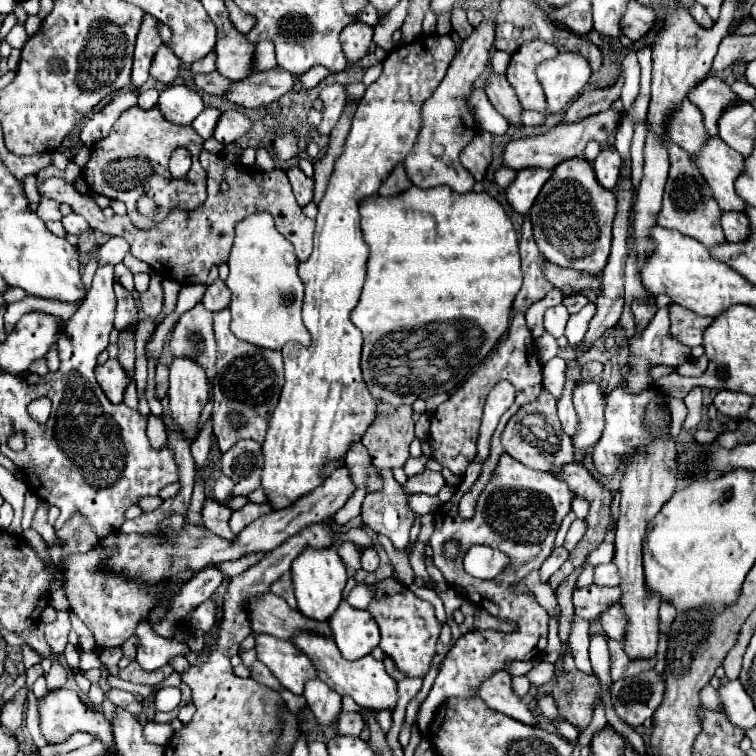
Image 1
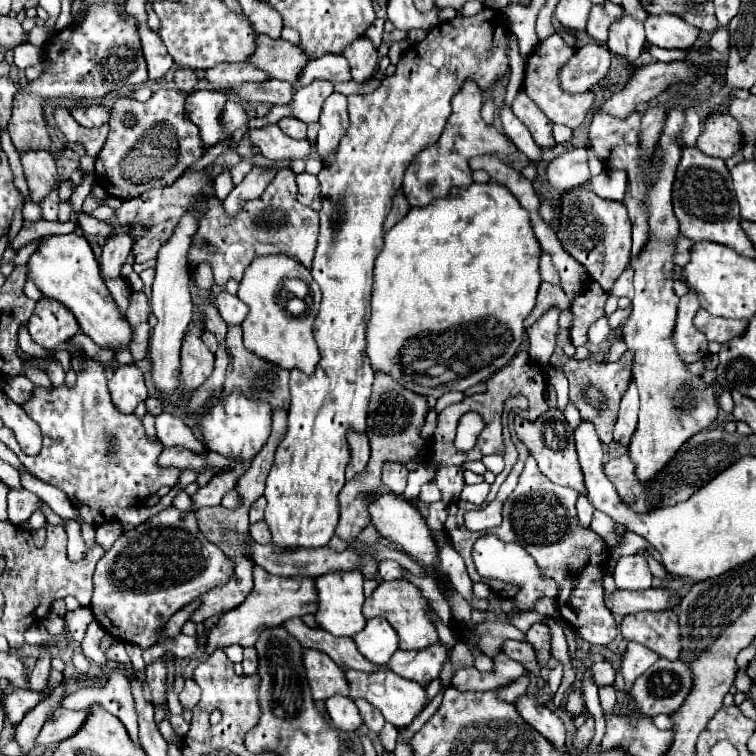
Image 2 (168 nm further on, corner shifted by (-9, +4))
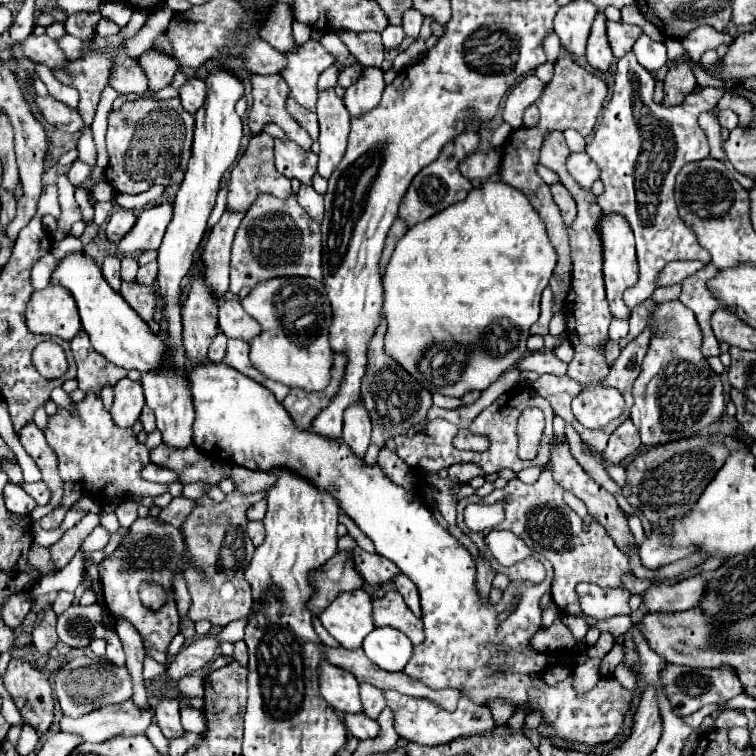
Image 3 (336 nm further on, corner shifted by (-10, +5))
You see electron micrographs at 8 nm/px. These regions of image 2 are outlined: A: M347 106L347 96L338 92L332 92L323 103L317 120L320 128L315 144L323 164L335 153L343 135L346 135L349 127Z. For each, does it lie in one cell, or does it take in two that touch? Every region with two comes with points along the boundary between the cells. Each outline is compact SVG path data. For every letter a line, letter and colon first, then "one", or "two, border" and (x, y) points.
A: one

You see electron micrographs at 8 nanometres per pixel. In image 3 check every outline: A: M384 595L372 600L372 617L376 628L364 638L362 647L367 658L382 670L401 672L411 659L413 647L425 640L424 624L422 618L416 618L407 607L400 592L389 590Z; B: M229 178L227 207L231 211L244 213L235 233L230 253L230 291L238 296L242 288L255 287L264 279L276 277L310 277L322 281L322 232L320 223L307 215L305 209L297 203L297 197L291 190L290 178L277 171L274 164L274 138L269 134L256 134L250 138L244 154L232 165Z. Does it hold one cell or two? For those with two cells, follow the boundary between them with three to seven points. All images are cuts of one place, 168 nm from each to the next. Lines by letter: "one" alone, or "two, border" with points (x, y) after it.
A: two, border (376, 627), (381, 625), (396, 627), (413, 646)
B: two, border (291, 191), (282, 198), (273, 193), (261, 192), (249, 205), (245, 213)

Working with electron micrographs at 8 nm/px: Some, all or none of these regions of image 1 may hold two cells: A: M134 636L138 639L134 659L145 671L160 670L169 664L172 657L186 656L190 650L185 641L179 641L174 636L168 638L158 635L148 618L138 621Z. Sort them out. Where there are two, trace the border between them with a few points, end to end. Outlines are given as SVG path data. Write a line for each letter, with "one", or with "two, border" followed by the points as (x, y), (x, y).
A: one

